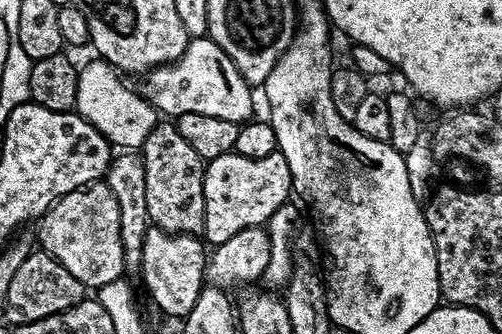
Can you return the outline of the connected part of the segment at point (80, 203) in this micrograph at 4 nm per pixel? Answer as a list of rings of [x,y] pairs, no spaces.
[[[105,181],[89,183],[86,187],[80,187],[79,190],[55,200],[54,205],[38,220],[37,243],[57,262],[65,265],[65,269],[69,269],[69,273],[73,273],[73,277],[77,277],[77,281],[81,281],[84,288],[98,289],[109,285],[109,281],[124,278],[121,209],[117,209],[117,197],[113,197],[113,189],[109,189]]]

